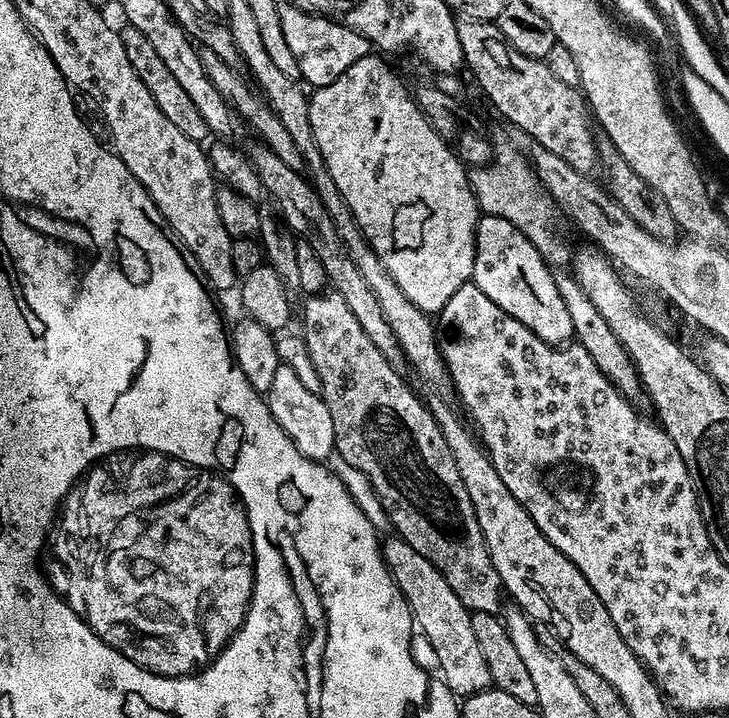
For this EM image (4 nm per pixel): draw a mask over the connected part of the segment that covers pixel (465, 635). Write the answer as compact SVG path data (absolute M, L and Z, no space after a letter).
M399 538L385 539L382 544L384 561L388 563L389 570L396 584L406 598L408 608L412 612L415 627L424 631L436 660L440 663L442 682L448 687L449 693L454 697L467 698L484 692L493 687L490 666L486 666L486 658L478 650L478 638L474 638L472 613L465 604L450 590L450 582L431 564L414 546Z

